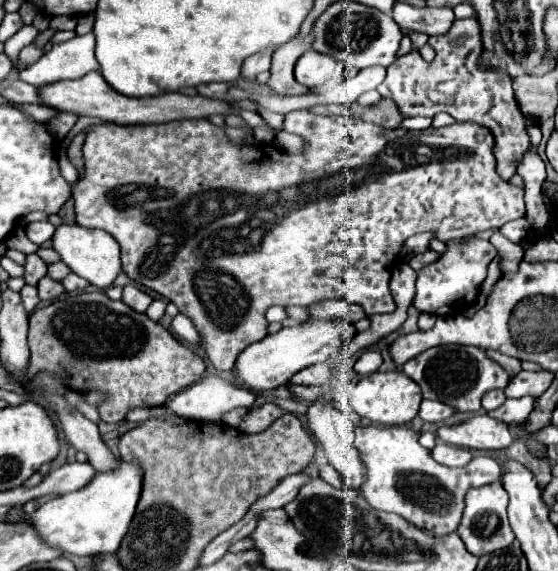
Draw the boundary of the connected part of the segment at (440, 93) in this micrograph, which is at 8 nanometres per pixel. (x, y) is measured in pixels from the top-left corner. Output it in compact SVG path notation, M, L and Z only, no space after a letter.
M475 18L455 20L451 30L443 36L431 36L429 44L435 48L437 56L433 62L425 62L417 48L409 54L401 56L395 64L387 68L385 80L377 86L381 96L389 96L395 100L401 114L411 116L429 116L433 118L439 112L447 112L459 122L477 122L481 126L491 128L495 136L495 156L497 156L497 172L505 180L517 174L517 166L523 160L523 154L529 148L529 134L523 124L523 114L513 98L511 80L499 82L499 76L487 70L477 68L477 60L481 56L481 34Z

